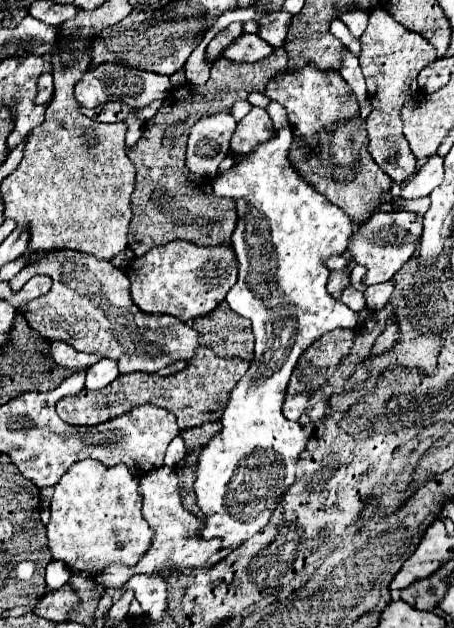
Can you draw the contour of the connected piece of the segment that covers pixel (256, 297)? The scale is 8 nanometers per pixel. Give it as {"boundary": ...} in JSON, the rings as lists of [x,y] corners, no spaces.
{"boundary":[[[271,101],[269,107],[267,107],[267,113],[269,113],[269,117],[273,119],[273,137],[271,137],[267,143],[261,143],[261,145],[257,147],[255,153],[245,155],[245,157],[243,157],[239,163],[235,163],[229,171],[217,175],[215,181],[213,181],[213,191],[215,191],[215,195],[233,199],[235,205],[237,205],[237,217],[239,217],[239,219],[237,219],[237,227],[235,227],[233,237],[231,237],[233,249],[235,249],[237,259],[239,259],[239,281],[237,281],[237,285],[227,293],[227,303],[229,303],[229,307],[231,307],[235,313],[239,313],[241,317],[249,317],[249,319],[251,319],[251,323],[253,323],[253,335],[255,335],[255,357],[253,357],[253,361],[251,361],[251,367],[249,367],[247,375],[243,375],[243,377],[237,381],[235,389],[231,391],[229,401],[227,401],[227,407],[225,407],[225,413],[223,413],[223,417],[221,417],[221,425],[223,425],[223,427],[221,427],[221,431],[219,431],[219,433],[201,449],[201,455],[199,455],[199,459],[197,459],[197,469],[195,469],[195,495],[197,495],[197,505],[199,505],[201,511],[205,511],[203,539],[213,539],[213,537],[221,539],[221,549],[235,549],[235,547],[243,545],[247,539],[251,539],[257,531],[261,531],[261,529],[269,523],[269,517],[271,517],[271,513],[275,511],[277,503],[281,501],[283,493],[295,483],[295,465],[297,465],[299,453],[301,453],[301,451],[305,449],[305,445],[307,445],[307,437],[305,437],[305,431],[303,431],[303,427],[301,427],[299,423],[289,421],[289,419],[283,417],[281,405],[283,405],[283,399],[285,399],[285,395],[287,395],[285,389],[287,389],[287,383],[289,383],[289,377],[291,377],[291,371],[293,371],[297,359],[299,359],[301,353],[303,353],[313,341],[317,341],[323,333],[333,331],[333,329],[337,329],[337,327],[355,329],[355,327],[357,327],[357,319],[359,319],[357,313],[353,313],[351,309],[347,309],[343,303],[335,301],[335,299],[327,293],[325,283],[327,283],[327,277],[329,277],[329,269],[323,265],[323,259],[327,259],[327,257],[331,257],[331,255],[341,255],[341,253],[347,249],[349,237],[351,237],[351,233],[353,233],[353,231],[351,231],[351,221],[349,221],[349,217],[345,215],[343,209],[339,209],[337,205],[333,205],[333,203],[331,203],[325,195],[321,195],[319,191],[315,191],[315,189],[313,189],[307,181],[303,181],[303,179],[299,177],[299,173],[293,169],[293,165],[291,165],[291,161],[289,161],[293,131],[291,131],[291,125],[289,125],[289,121],[287,121],[285,107],[279,105],[279,103],[275,103],[275,101]]]}

